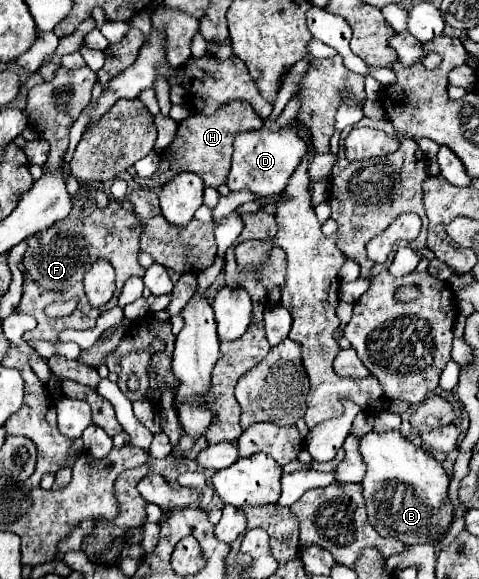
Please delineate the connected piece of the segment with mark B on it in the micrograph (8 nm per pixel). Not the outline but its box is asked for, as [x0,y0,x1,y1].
[359,430,449,546]

